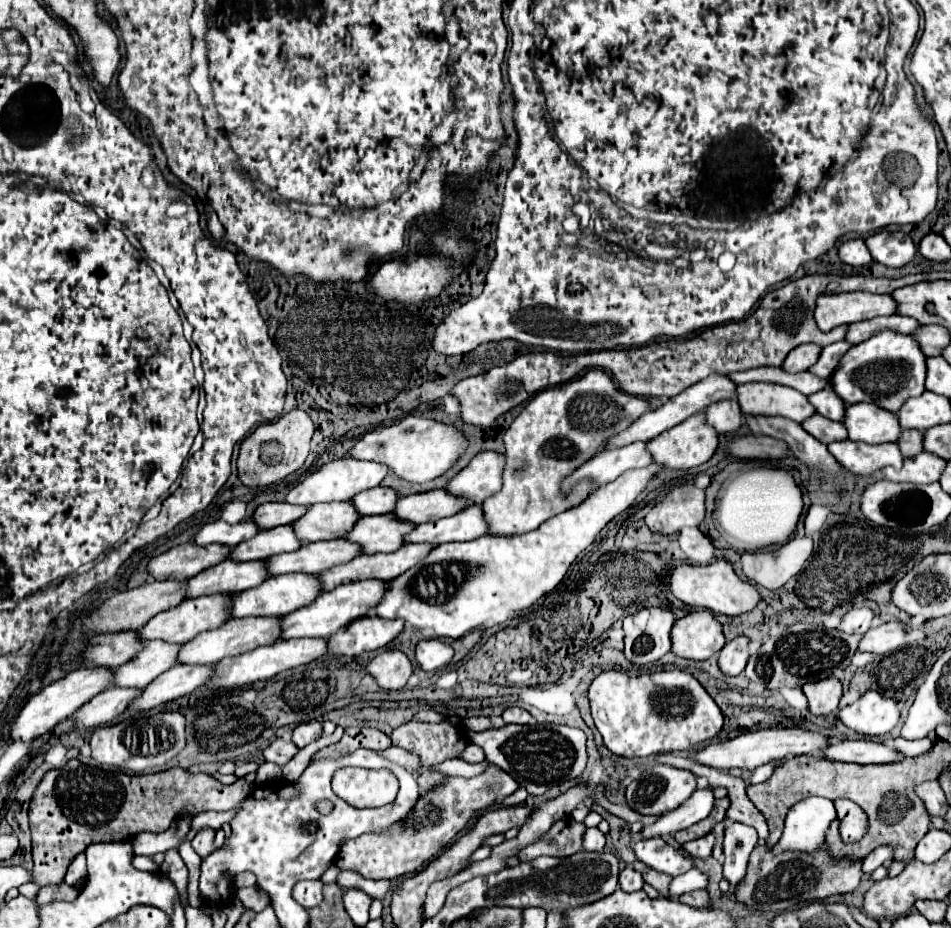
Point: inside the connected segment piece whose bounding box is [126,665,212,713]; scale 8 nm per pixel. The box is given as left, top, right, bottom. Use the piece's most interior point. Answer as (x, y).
(182, 679)

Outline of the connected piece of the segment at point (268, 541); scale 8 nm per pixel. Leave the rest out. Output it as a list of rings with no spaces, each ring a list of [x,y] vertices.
[[[282,525],[282,527],[260,531],[252,539],[242,541],[240,545],[232,547],[228,559],[236,561],[236,563],[260,561],[260,559],[270,557],[270,555],[278,555],[278,553],[286,553],[286,551],[296,551],[300,545],[302,543],[296,539],[292,527],[290,525]]]

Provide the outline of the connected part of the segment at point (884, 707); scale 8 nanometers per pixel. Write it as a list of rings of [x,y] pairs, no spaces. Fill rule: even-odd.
[[[866,691],[856,703],[844,707],[838,717],[846,727],[858,733],[884,735],[898,725],[900,709],[896,699],[884,697],[876,691]]]

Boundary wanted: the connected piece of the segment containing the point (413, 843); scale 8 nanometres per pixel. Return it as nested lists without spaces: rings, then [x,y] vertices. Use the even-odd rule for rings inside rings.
[[[490,763],[478,777],[446,777],[438,789],[430,789],[430,793],[422,793],[418,797],[406,821],[398,821],[398,825],[392,825],[388,831],[366,833],[362,837],[348,839],[334,863],[342,871],[352,869],[366,879],[395,879],[414,874],[466,827],[472,815],[478,815],[480,811],[496,805],[496,801],[504,801],[504,797],[516,789],[518,783],[506,771]]]

